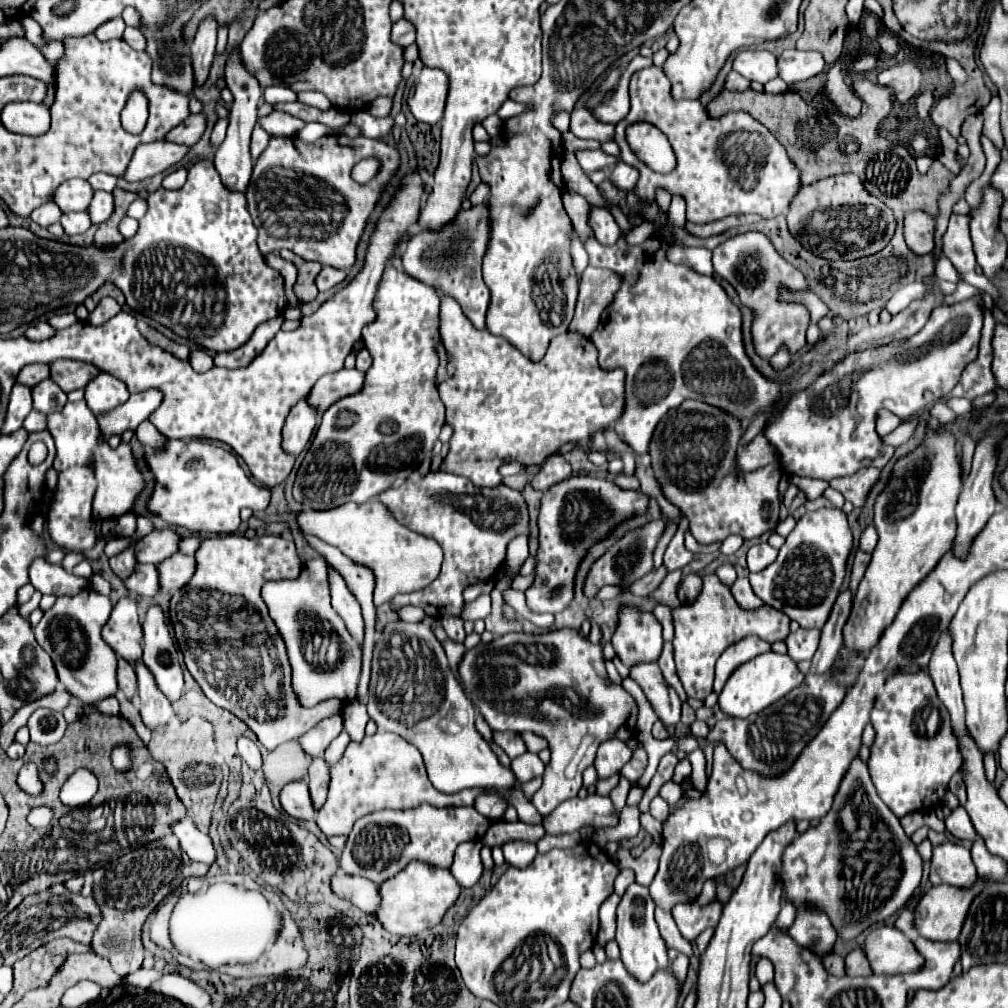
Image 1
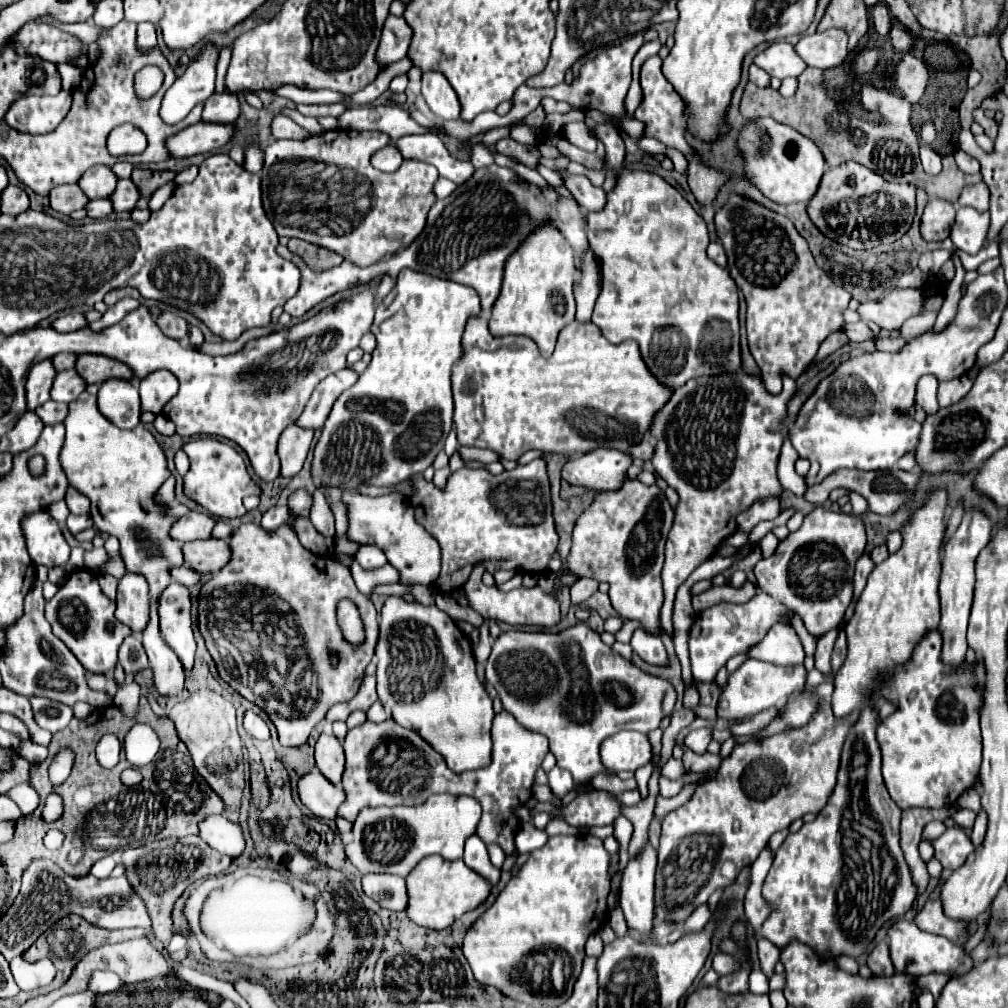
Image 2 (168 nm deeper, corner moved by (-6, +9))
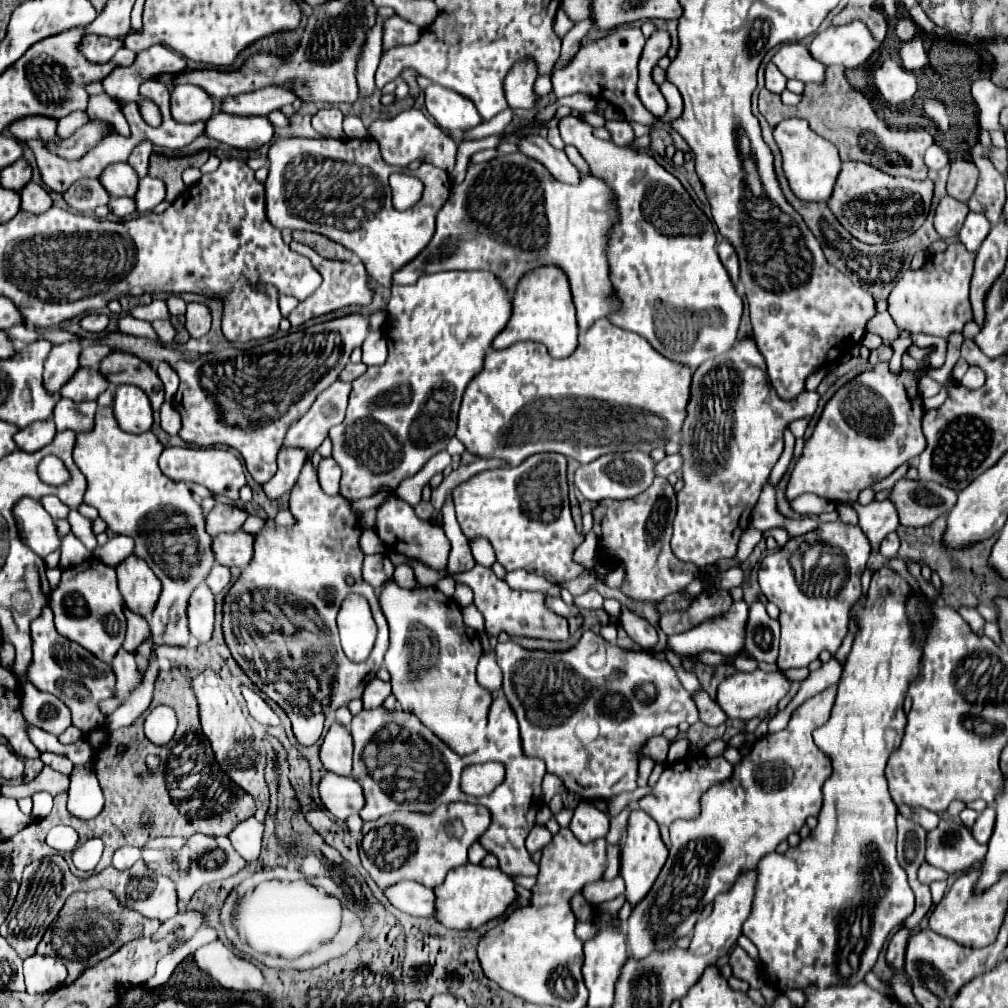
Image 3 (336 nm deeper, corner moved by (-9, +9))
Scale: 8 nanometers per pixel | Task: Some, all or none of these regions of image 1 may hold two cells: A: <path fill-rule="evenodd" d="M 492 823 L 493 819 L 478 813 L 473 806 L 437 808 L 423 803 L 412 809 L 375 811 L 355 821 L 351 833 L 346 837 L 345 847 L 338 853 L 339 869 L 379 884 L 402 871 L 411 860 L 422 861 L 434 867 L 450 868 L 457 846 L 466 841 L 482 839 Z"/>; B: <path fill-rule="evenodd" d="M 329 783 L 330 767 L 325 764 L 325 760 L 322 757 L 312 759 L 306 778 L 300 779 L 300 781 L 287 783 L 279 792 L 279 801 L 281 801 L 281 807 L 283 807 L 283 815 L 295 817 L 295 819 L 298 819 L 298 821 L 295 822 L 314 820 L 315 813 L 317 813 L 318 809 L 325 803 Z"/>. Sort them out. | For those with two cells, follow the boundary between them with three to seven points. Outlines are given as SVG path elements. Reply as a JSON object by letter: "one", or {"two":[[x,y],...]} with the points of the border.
{"A":"one","B":{"two":[[306,778],[308,795],[315,812]]}}

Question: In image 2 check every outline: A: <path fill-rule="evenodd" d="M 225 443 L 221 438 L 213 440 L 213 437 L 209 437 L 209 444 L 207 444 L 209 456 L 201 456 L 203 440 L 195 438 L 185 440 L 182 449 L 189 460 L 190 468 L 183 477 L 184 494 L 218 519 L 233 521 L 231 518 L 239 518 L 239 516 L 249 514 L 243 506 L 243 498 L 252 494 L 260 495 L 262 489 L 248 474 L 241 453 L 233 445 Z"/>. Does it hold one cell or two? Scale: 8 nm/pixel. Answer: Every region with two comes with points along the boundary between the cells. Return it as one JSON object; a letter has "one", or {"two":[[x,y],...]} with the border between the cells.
{"A":"one"}

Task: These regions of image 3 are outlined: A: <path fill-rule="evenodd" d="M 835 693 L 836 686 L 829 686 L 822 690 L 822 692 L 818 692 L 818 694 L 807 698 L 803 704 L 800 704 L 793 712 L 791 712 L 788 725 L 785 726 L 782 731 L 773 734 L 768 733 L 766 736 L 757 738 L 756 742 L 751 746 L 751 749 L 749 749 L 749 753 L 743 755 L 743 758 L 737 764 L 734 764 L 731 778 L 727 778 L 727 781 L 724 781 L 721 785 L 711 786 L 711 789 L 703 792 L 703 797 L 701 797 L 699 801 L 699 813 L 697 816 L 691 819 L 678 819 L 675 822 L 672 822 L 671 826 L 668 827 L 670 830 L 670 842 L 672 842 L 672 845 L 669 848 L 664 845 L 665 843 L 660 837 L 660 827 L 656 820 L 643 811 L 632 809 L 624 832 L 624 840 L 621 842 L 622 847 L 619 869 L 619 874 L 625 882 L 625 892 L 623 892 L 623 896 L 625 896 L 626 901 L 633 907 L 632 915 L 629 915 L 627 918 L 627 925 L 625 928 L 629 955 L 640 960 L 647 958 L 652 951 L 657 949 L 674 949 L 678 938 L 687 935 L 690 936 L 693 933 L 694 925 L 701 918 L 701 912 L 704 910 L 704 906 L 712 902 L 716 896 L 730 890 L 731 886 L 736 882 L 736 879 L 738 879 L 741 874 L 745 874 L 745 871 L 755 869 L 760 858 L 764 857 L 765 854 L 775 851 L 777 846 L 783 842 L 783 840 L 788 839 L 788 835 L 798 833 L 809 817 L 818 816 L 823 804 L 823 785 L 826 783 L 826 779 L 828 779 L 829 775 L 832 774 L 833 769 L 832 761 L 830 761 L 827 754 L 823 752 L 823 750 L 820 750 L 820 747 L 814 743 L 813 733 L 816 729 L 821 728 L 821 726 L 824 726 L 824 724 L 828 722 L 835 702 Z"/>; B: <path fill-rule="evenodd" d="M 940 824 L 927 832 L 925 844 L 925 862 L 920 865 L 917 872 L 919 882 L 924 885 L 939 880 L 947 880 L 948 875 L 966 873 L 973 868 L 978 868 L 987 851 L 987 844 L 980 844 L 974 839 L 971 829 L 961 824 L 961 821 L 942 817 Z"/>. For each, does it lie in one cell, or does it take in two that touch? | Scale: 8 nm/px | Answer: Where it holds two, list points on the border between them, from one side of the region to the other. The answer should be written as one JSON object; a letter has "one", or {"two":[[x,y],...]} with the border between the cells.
{"A":{"two":[[669,848],[668,855],[659,874],[647,893],[633,907]]},"B":{"two":[[925,862],[942,869],[948,874]]}}

